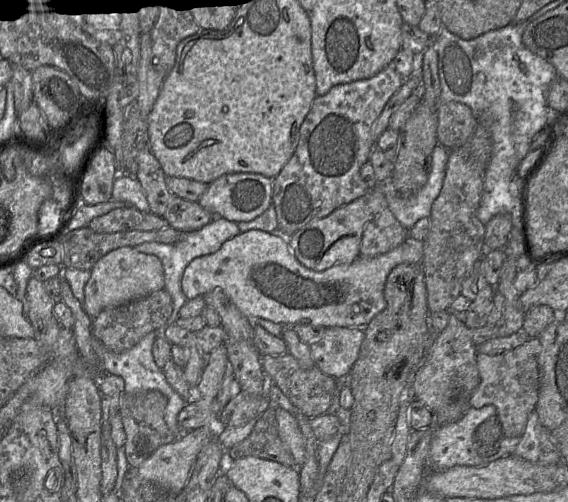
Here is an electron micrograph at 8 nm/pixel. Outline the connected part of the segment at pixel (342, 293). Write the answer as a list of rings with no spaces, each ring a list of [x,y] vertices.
[[[249,230],[227,240],[215,253],[193,259],[185,268],[181,287],[188,300],[219,288],[234,302],[240,312],[250,319],[267,319],[285,327],[307,323],[321,327],[346,327],[365,329],[371,320],[386,307],[384,288],[389,273],[403,263],[421,263],[423,241],[407,237],[399,247],[375,256],[359,257],[355,261],[314,271],[302,265],[292,250],[288,239],[279,232]]]

